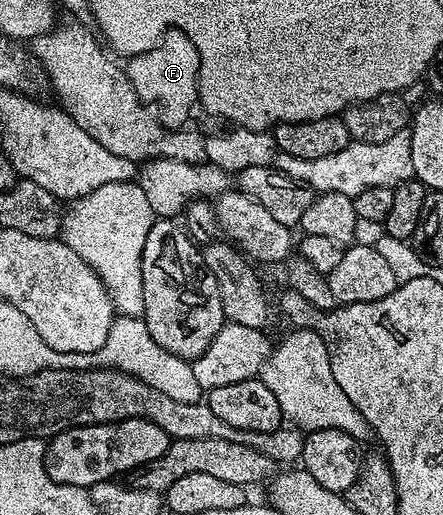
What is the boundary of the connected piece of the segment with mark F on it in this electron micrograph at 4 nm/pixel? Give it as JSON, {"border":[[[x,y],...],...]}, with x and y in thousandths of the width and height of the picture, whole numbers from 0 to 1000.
{"border":[[[381,56],[348,93],[300,107],[282,136],[316,194],[339,206],[361,206],[357,227],[372,250],[409,250],[427,235],[429,210],[445,204],[449,188],[451,103],[415,62]]]}

